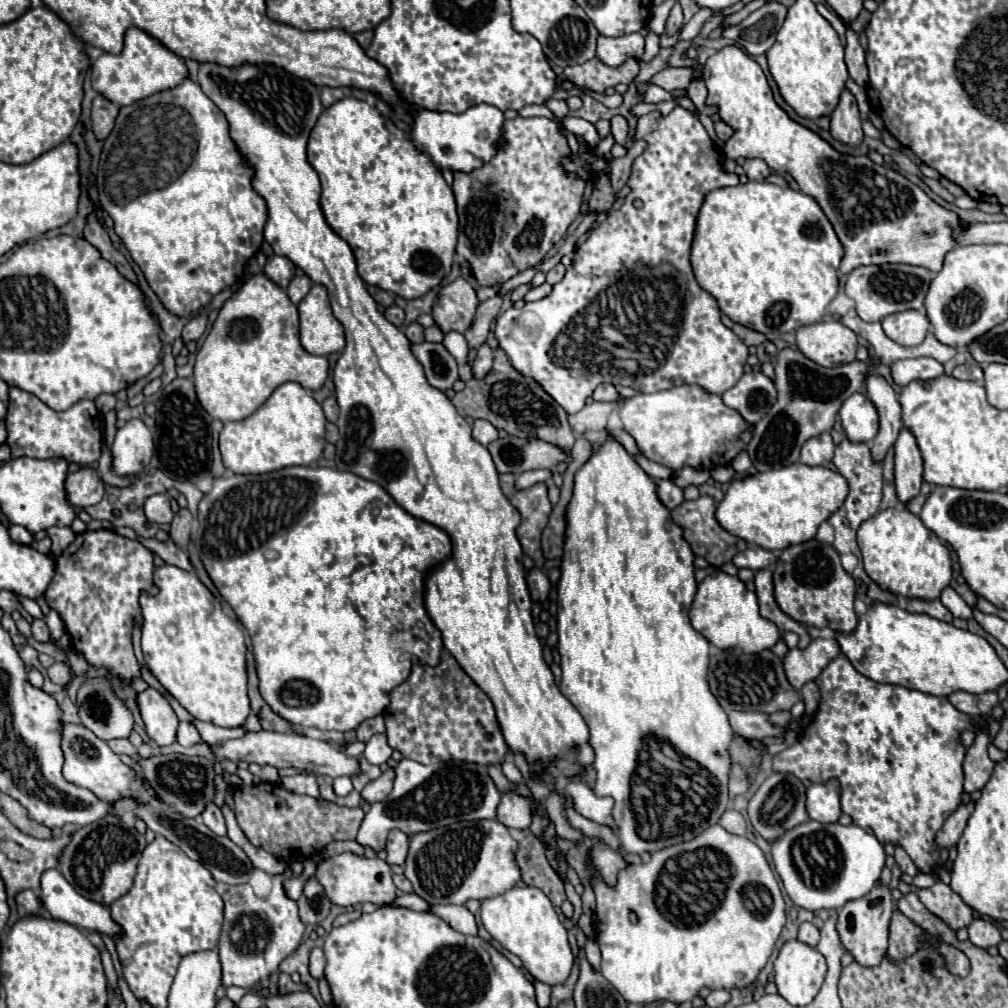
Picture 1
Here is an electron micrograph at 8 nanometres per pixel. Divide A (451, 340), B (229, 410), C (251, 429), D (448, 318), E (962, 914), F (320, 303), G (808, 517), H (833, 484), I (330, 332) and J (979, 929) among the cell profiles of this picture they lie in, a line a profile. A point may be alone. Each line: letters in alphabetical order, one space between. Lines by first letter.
A
B
C
D
E
F I
G H
J

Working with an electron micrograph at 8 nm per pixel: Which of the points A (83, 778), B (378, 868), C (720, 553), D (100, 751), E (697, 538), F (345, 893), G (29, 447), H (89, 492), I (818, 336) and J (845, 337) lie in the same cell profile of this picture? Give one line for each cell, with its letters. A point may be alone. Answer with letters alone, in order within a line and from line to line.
A D
B F
C E
G
H
I J

